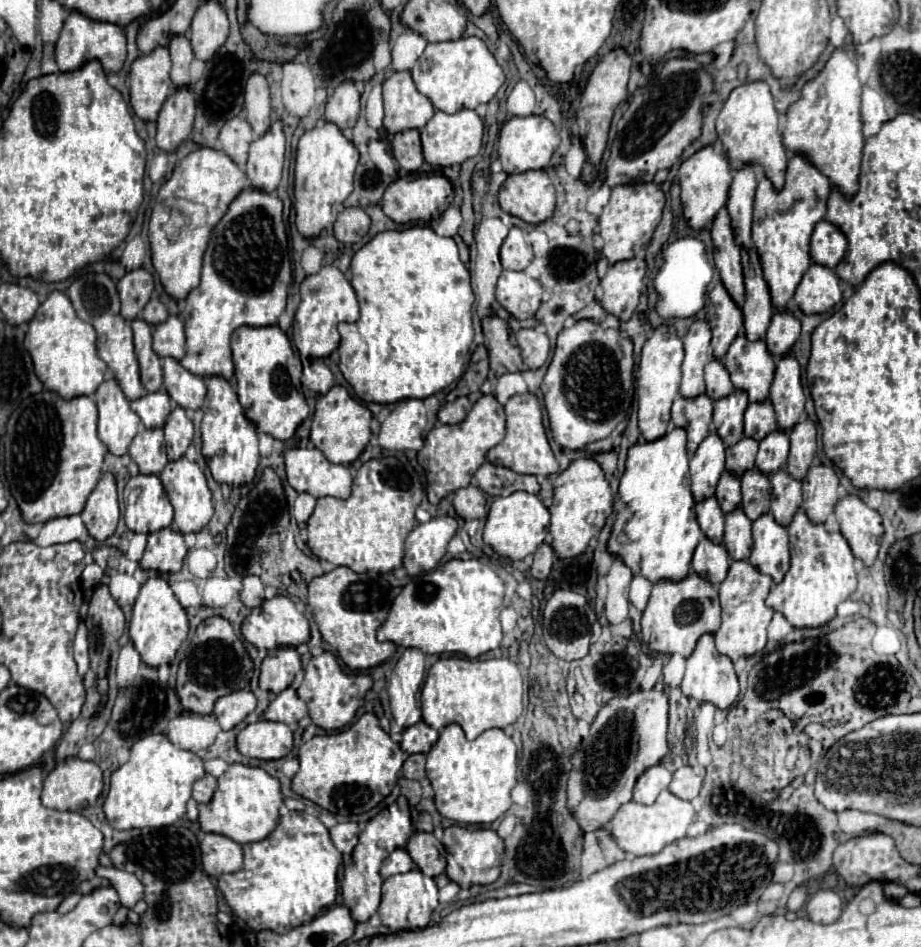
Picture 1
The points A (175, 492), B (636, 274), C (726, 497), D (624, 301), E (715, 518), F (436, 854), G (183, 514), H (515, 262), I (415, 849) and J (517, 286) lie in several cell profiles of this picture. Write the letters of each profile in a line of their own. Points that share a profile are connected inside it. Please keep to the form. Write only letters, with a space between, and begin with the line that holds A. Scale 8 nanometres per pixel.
A G
B D
C
E
F I
H
J

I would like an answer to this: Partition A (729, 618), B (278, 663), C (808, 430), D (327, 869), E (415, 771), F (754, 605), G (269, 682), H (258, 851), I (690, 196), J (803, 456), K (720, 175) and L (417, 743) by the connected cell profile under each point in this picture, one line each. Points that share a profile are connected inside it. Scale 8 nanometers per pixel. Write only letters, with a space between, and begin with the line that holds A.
A F
B G
C J
D H
E
I K
L

